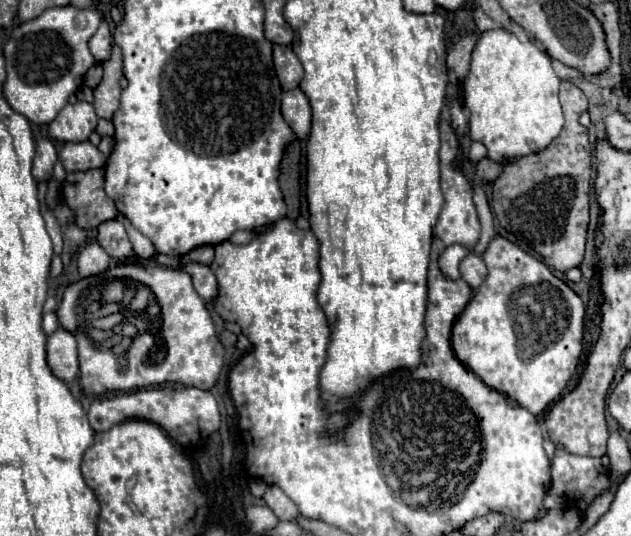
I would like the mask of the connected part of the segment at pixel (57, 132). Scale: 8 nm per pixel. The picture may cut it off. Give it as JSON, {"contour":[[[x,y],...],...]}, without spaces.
{"contour":[[[76,102],[66,104],[56,120],[48,126],[48,134],[54,140],[60,142],[84,142],[88,136],[96,130],[98,116],[94,112],[94,106],[88,102]]]}

